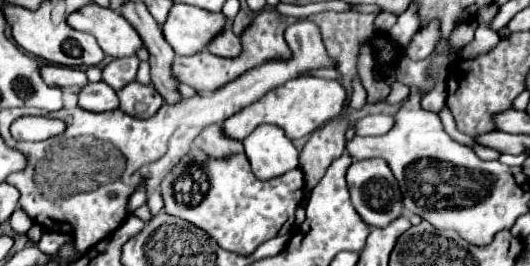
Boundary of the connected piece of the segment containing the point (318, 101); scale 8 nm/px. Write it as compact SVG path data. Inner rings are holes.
M298 77L298 79L286 81L282 87L270 89L262 99L250 103L236 115L228 117L222 123L222 131L226 131L226 135L230 135L232 139L244 141L258 125L272 123L272 125L278 125L286 133L286 137L294 141L304 135L310 135L326 121L338 117L344 107L344 101L346 101L346 91L338 81L328 81L318 77Z

